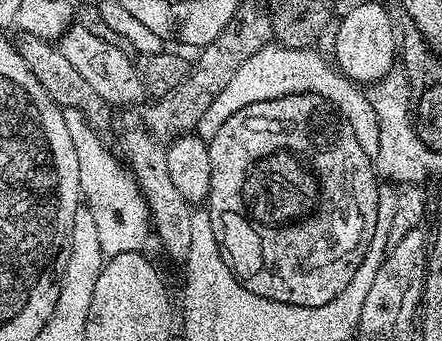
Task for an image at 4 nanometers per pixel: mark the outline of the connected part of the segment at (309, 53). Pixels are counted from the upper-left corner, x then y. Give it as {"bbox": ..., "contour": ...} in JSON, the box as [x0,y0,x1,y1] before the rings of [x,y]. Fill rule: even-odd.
{"bbox":[195,43,379,158],"contour":[[[270,43],[265,48],[255,51],[243,67],[235,71],[234,77],[227,82],[227,87],[219,91],[219,99],[207,107],[203,119],[199,119],[195,130],[197,136],[202,137],[207,143],[212,141],[214,135],[235,115],[235,111],[243,111],[243,107],[251,107],[251,103],[263,103],[267,99],[279,99],[287,95],[300,93],[314,93],[329,102],[341,118],[349,124],[355,135],[355,143],[363,147],[363,151],[371,158],[376,158],[379,151],[379,121],[377,112],[373,107],[370,96],[365,93],[360,84],[350,81],[344,73],[338,71],[332,64],[329,65],[317,54],[316,48],[292,49],[276,43]]]}

